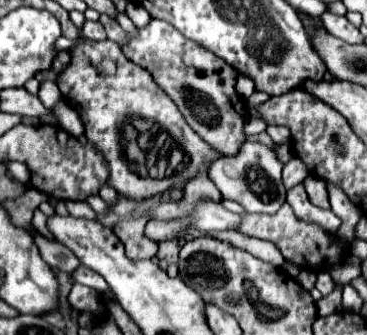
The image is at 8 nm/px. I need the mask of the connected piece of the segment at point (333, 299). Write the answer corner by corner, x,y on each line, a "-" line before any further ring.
336,287
330,295
322,297
322,299
316,303
318,316
326,317
326,315
330,315
330,313
334,313
334,311
340,311
340,309
342,309
340,299
342,299
342,291

